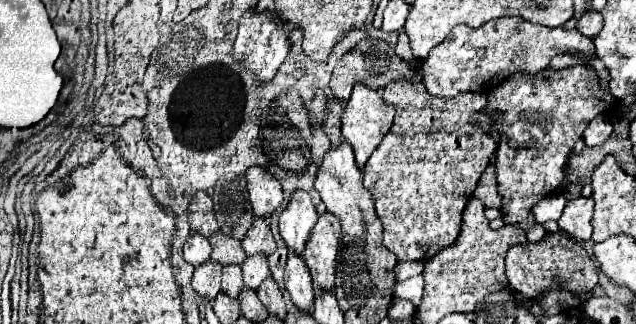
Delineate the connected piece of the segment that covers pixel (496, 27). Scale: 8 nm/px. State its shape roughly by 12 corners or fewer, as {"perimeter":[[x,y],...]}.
{"perimeter":[[514,16],[460,24],[424,60],[432,96],[488,94],[594,40]]}

